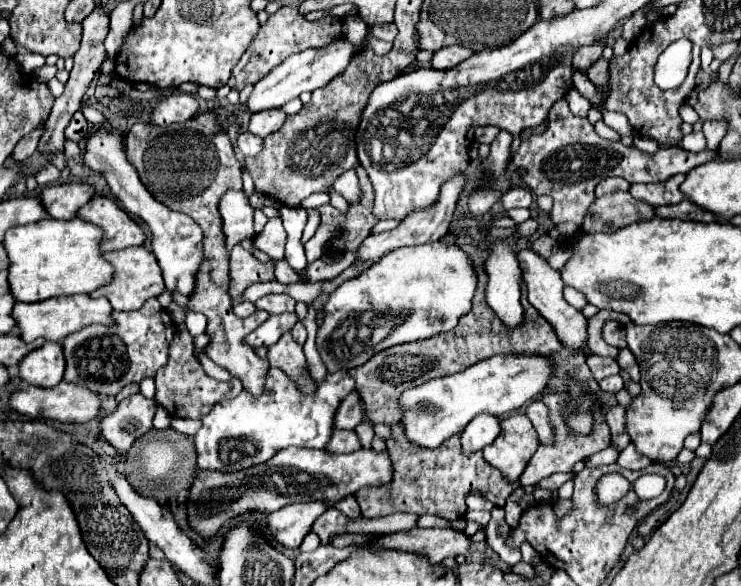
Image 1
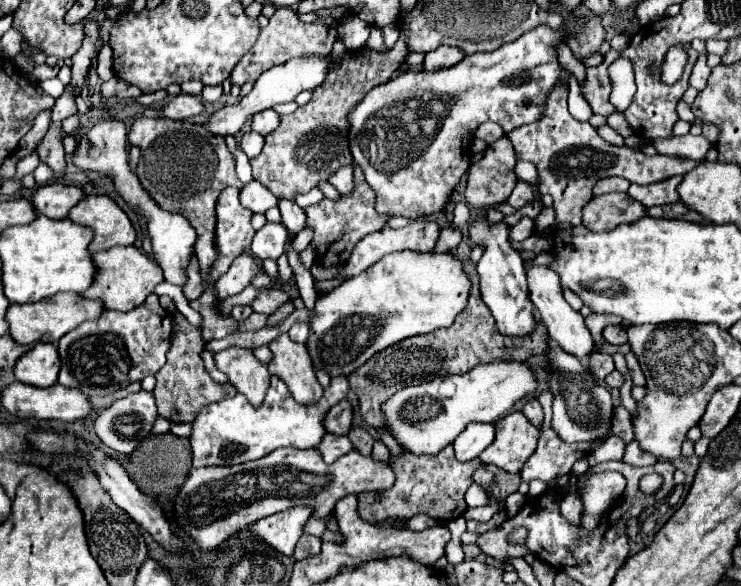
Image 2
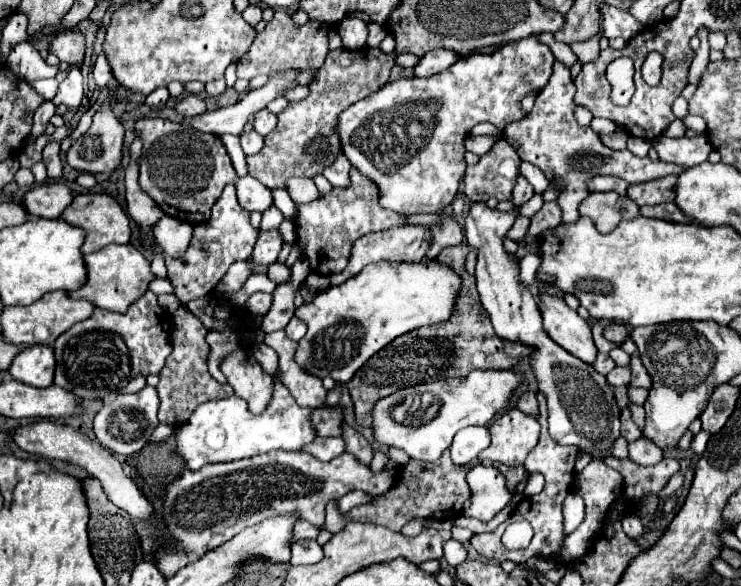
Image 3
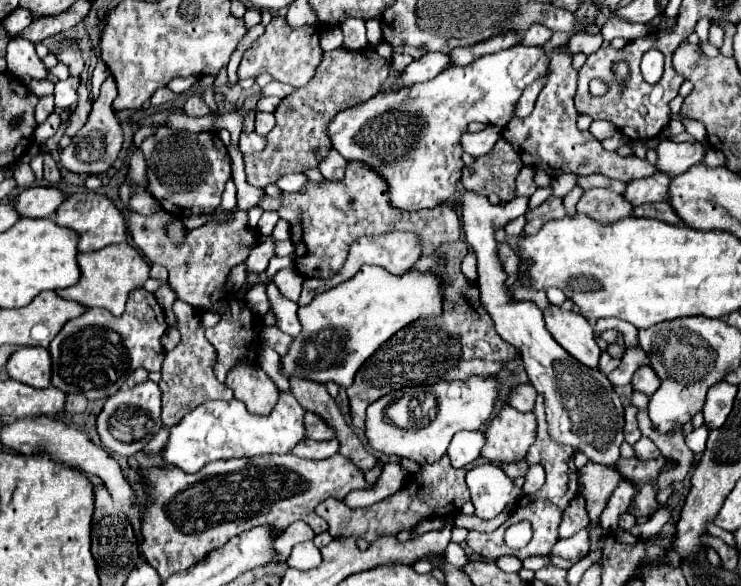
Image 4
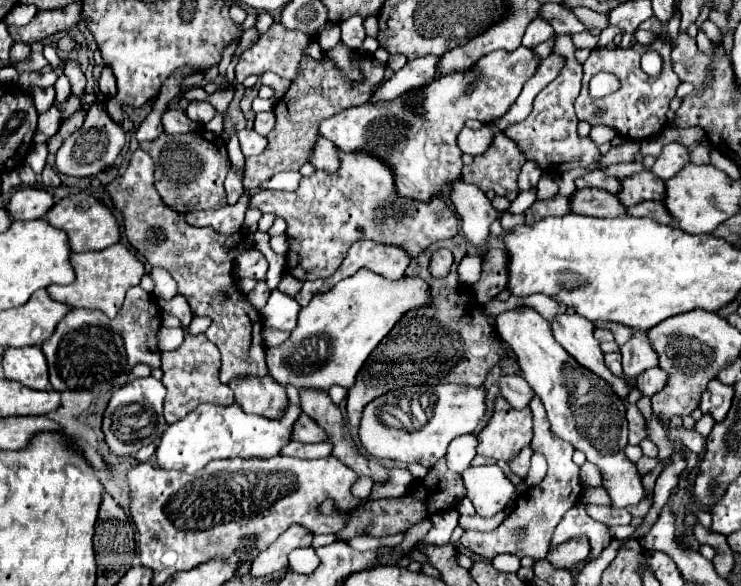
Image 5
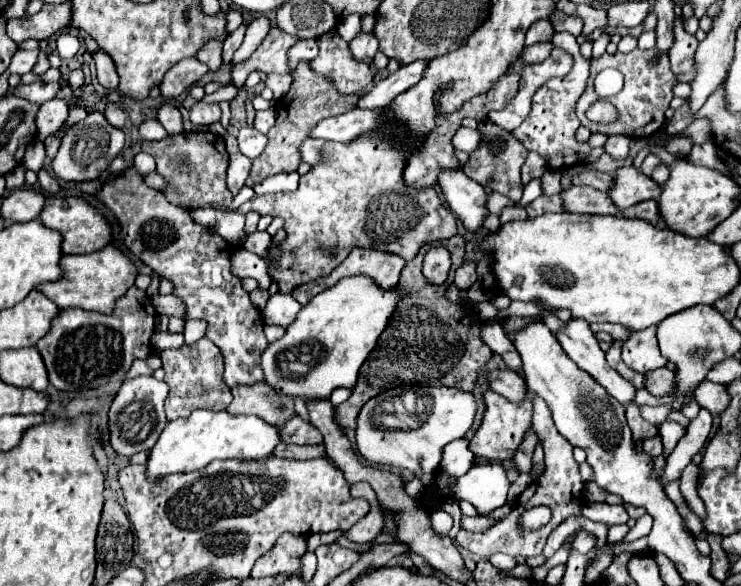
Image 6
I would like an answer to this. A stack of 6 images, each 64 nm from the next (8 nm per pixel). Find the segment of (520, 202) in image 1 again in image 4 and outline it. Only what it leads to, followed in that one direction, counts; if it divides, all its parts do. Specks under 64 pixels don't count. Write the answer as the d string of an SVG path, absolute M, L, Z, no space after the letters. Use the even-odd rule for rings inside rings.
M524 166L516 178L516 196L532 196L536 192L536 184L532 180L534 170L530 166Z

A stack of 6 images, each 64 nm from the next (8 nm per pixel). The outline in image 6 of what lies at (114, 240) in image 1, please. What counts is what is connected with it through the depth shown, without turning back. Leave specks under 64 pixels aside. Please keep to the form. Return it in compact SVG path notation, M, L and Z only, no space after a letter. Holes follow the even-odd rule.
M80 196L56 198L54 202L50 202L44 208L40 218L48 228L54 228L54 230L62 232L62 236L64 236L62 252L64 254L88 254L88 252L102 250L104 246L108 246L112 242L112 226L106 220L106 216Z

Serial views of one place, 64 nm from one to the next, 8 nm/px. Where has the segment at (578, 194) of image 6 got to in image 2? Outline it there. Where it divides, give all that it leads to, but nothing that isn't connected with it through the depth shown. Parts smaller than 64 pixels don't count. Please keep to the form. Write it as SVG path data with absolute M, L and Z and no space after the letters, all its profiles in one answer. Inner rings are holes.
M610 192L604 196L594 196L582 212L582 222L592 232L612 230L618 224L634 222L646 216L646 206L632 200L624 192Z

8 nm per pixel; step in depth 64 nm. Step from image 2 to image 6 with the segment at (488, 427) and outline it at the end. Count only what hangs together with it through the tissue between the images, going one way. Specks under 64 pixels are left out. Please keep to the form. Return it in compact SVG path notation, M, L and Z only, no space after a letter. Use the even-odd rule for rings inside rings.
M460 438L460 440L454 440L452 444L448 444L448 448L444 448L440 468L448 476L460 478L464 472L468 472L468 468L472 466L472 460L474 460L474 454L470 450L470 440Z

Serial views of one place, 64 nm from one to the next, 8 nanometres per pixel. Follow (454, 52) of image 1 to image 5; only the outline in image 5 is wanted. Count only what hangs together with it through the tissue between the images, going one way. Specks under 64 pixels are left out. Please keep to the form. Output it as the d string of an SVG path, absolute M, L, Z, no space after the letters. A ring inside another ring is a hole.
M422 56L418 60L410 60L402 70L394 72L392 78L384 80L376 92L372 94L370 102L380 102L380 100L394 100L410 90L416 90L424 84L428 84L432 78L436 78L438 74L438 64L440 58L438 56Z

